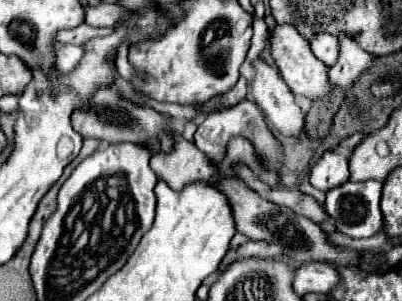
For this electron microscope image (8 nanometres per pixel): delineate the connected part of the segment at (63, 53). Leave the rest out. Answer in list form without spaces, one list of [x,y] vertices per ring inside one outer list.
[[[56,44],[56,70],[60,74],[72,72],[72,68],[76,68],[76,64],[80,64],[80,56],[84,56],[82,46]]]

